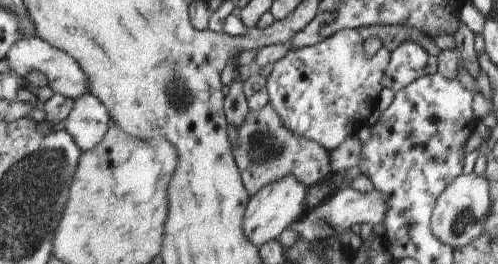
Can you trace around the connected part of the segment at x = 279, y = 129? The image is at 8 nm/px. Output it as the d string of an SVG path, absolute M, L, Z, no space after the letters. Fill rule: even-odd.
M270 103L260 111L249 111L238 128L238 135L239 144L232 145L233 156L245 190L251 197L265 185L283 177L295 177L306 188L332 178L330 151L314 140L293 134Z

